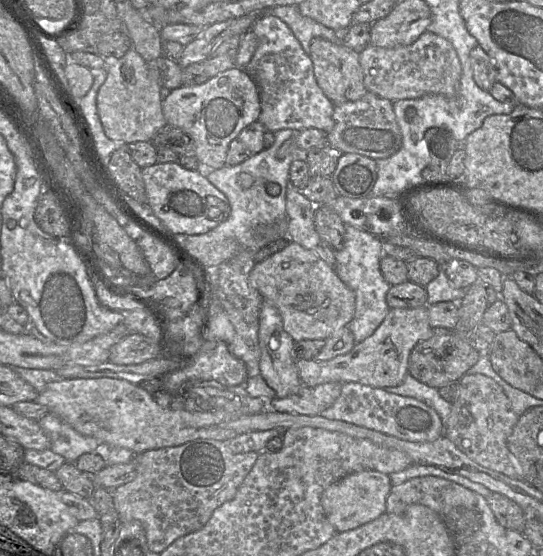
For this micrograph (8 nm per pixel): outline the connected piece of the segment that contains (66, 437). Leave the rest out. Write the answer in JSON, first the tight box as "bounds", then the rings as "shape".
{"bounds":[39,413,108,463],"shape":[[[48,413],[39,420],[39,424],[51,441],[50,449],[63,456],[67,463],[75,463],[81,455],[86,453],[105,453],[108,447],[93,437],[78,433],[52,413]]]}

